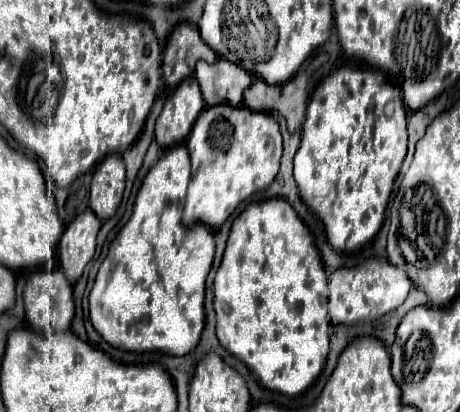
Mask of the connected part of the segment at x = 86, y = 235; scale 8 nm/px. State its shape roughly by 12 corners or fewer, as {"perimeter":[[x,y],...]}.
{"perimeter":[[85,210],[63,232],[59,260],[71,284],[95,254],[101,220]]}

